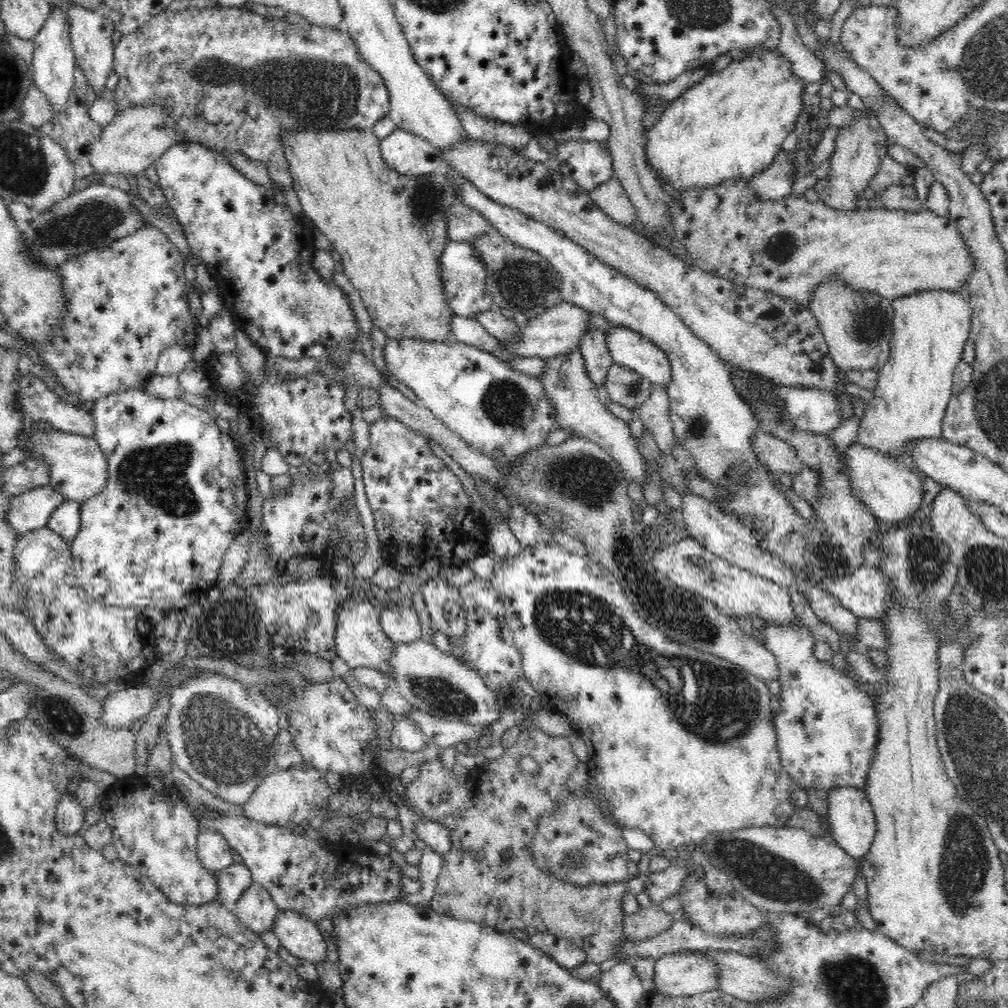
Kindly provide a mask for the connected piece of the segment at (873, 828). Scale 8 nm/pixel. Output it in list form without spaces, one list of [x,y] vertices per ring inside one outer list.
[[[835,787],[828,791],[829,832],[835,842],[852,858],[860,859],[868,855],[872,849],[877,831],[877,822],[872,803],[861,789],[850,787]]]

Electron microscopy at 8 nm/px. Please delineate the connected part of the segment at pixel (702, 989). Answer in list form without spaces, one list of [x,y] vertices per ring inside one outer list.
[[[674,953],[654,962],[654,981],[654,993],[691,997],[718,989],[718,965],[704,955]]]

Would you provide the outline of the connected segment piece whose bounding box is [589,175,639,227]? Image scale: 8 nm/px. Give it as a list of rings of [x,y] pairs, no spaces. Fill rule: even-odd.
[[[615,175],[606,182],[589,191],[590,198],[599,206],[608,218],[622,226],[632,227],[639,220],[637,210],[626,194],[622,183]]]

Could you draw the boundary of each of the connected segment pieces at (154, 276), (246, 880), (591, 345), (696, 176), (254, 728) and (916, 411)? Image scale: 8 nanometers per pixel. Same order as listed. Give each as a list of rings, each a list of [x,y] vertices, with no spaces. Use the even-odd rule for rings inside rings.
[[[154,227],[136,231],[135,234],[114,242],[110,247],[89,250],[83,256],[71,257],[59,269],[59,273],[62,281],[62,291],[64,291],[64,298],[66,299],[65,304],[68,304],[63,314],[63,322],[59,329],[55,331],[51,341],[44,345],[41,343],[32,343],[30,345],[41,358],[44,358],[44,363],[56,373],[57,380],[63,384],[65,389],[74,396],[78,396],[83,402],[97,401],[106,395],[117,393],[118,391],[129,391],[130,389],[134,389],[134,386],[138,382],[143,382],[143,386],[146,387],[147,383],[157,374],[157,363],[162,350],[166,350],[172,344],[179,344],[180,346],[186,344],[187,349],[191,351],[194,348],[194,344],[196,344],[196,339],[198,338],[197,331],[201,327],[196,324],[192,313],[190,313],[189,288],[186,286],[185,260],[179,252],[179,249],[173,245],[168,239],[168,236],[165,236],[165,232],[157,230]]]
[[[231,864],[216,872],[218,879],[218,898],[224,908],[234,911],[242,892],[253,882],[252,873],[245,864]]]
[[[590,326],[588,332],[580,340],[579,351],[584,357],[588,377],[592,379],[598,389],[604,387],[608,372],[615,364],[612,355],[610,355],[604,333],[594,330]]]
[[[752,50],[746,52],[746,57],[742,60],[732,60],[730,64],[722,71],[710,75],[704,75],[696,84],[692,85],[687,91],[684,91],[680,97],[669,101],[669,105],[660,115],[660,118],[645,133],[647,163],[653,171],[662,176],[665,182],[668,182],[674,190],[688,190],[690,188],[710,188],[711,185],[720,184],[720,182],[734,178],[751,179],[754,175],[770,166],[776,158],[776,154],[782,150],[784,139],[794,130],[794,125],[800,111],[803,107],[804,82],[800,80],[791,69],[788,59],[784,58],[776,50]]]
[[[192,669],[190,680],[169,690],[170,711],[165,716],[161,734],[165,732],[171,750],[171,760],[188,773],[204,789],[230,804],[246,804],[260,782],[277,769],[274,742],[280,732],[278,711],[255,686],[248,688],[232,677],[208,670]]]
[[[926,290],[892,300],[891,352],[888,361],[879,372],[874,397],[865,409],[864,416],[856,426],[855,442],[868,448],[876,448],[882,454],[889,454],[904,460],[911,466],[908,449],[914,442],[924,438],[942,438],[942,422],[952,394],[956,366],[962,362],[964,344],[971,334],[972,311],[966,295],[949,291]]]

